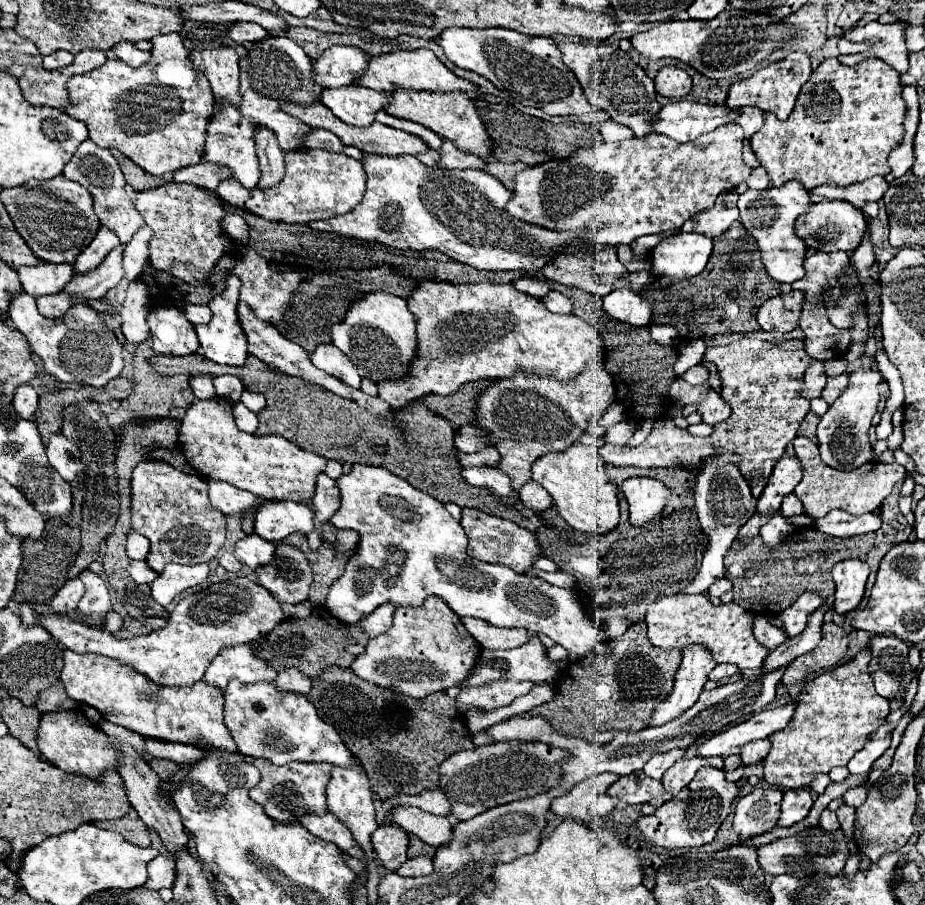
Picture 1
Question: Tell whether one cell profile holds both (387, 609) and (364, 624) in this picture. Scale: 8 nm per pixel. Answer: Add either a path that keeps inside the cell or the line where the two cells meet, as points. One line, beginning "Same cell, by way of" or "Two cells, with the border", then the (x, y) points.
Same cell, by way of (375, 620)

